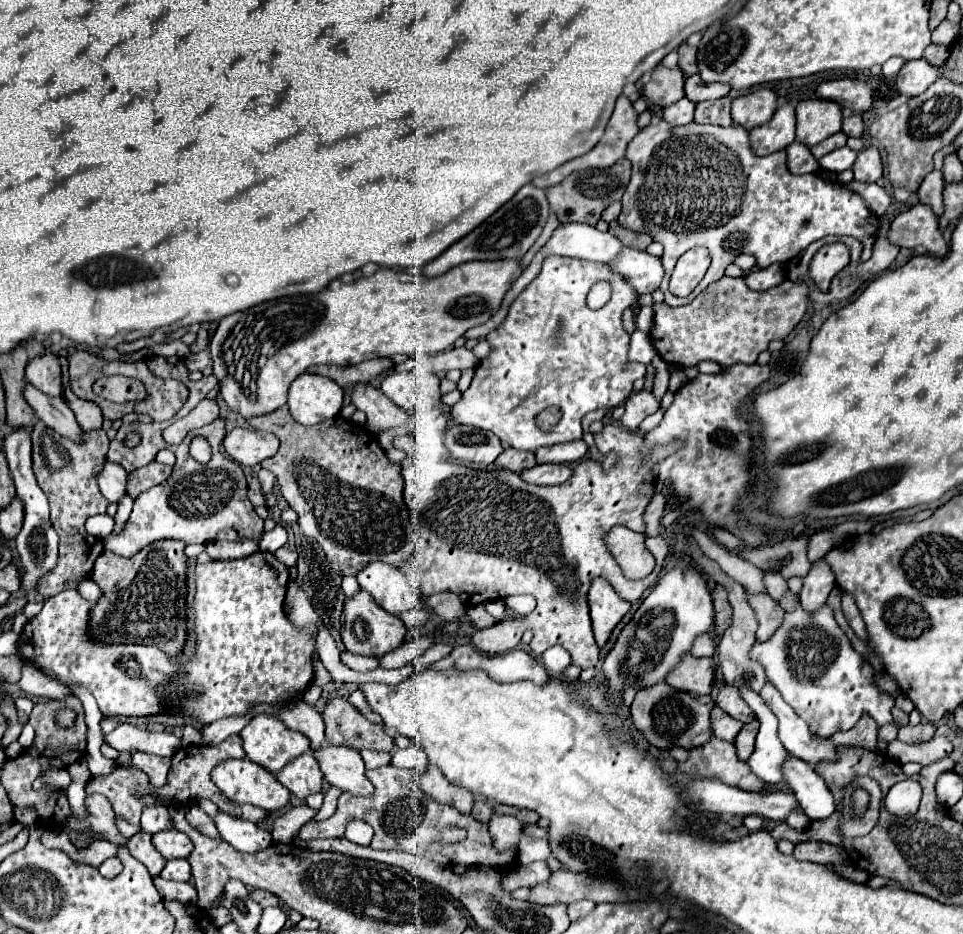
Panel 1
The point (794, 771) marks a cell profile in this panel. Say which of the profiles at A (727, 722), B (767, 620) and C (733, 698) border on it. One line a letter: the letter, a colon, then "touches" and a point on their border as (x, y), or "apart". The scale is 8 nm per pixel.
A: apart
B: apart
C: apart

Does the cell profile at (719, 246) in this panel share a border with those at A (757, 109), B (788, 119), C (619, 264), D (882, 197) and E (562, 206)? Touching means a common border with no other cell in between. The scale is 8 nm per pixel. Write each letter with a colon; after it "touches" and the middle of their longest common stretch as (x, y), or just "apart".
A: touches (741, 125)
B: touches (760, 155)
C: touches (664, 272)
D: touches (864, 200)
E: touches (629, 178)

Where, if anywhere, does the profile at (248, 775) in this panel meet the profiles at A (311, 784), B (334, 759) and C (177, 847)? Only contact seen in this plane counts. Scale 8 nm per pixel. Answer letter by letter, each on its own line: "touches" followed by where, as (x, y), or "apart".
A: touches (282, 785)
B: apart
C: apart

